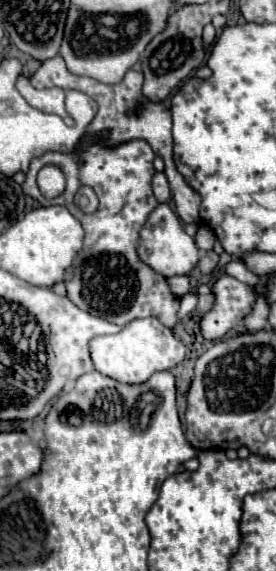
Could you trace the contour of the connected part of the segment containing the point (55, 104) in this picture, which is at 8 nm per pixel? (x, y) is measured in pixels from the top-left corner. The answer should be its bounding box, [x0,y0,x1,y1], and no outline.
[16,76,66,114]

